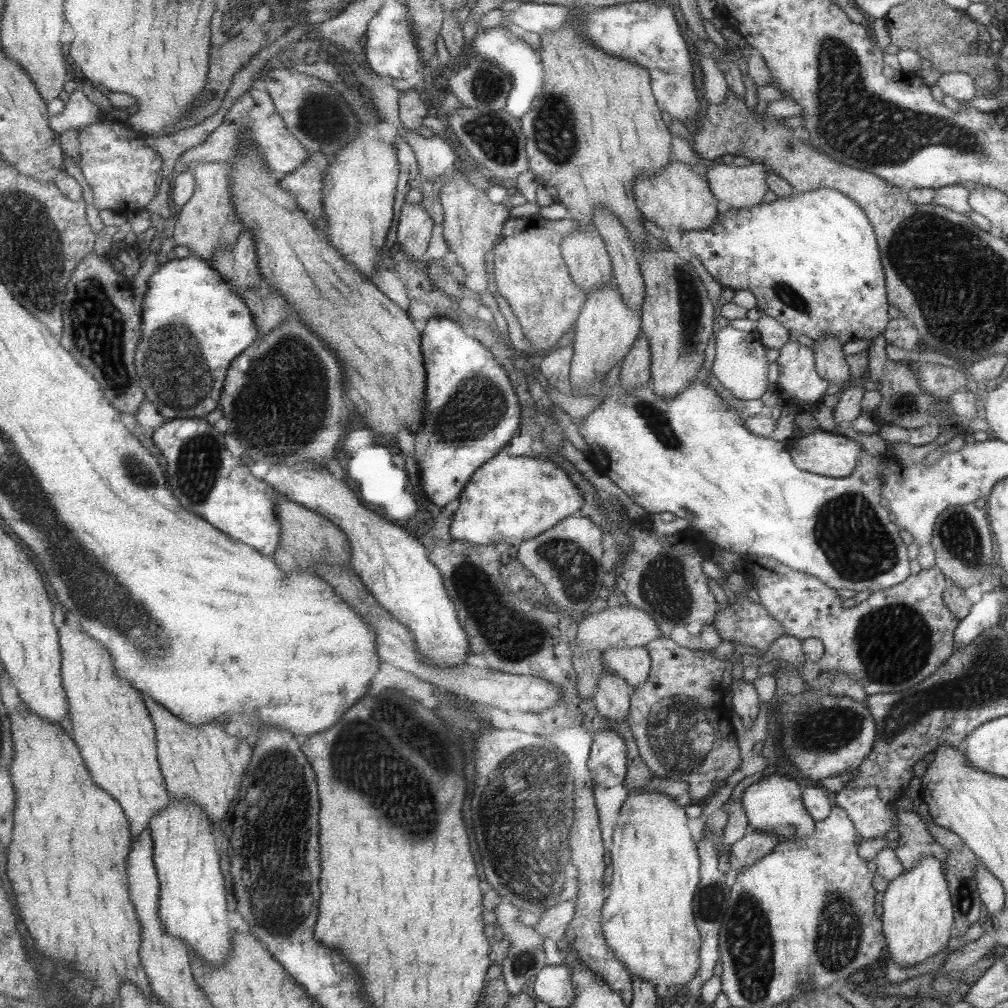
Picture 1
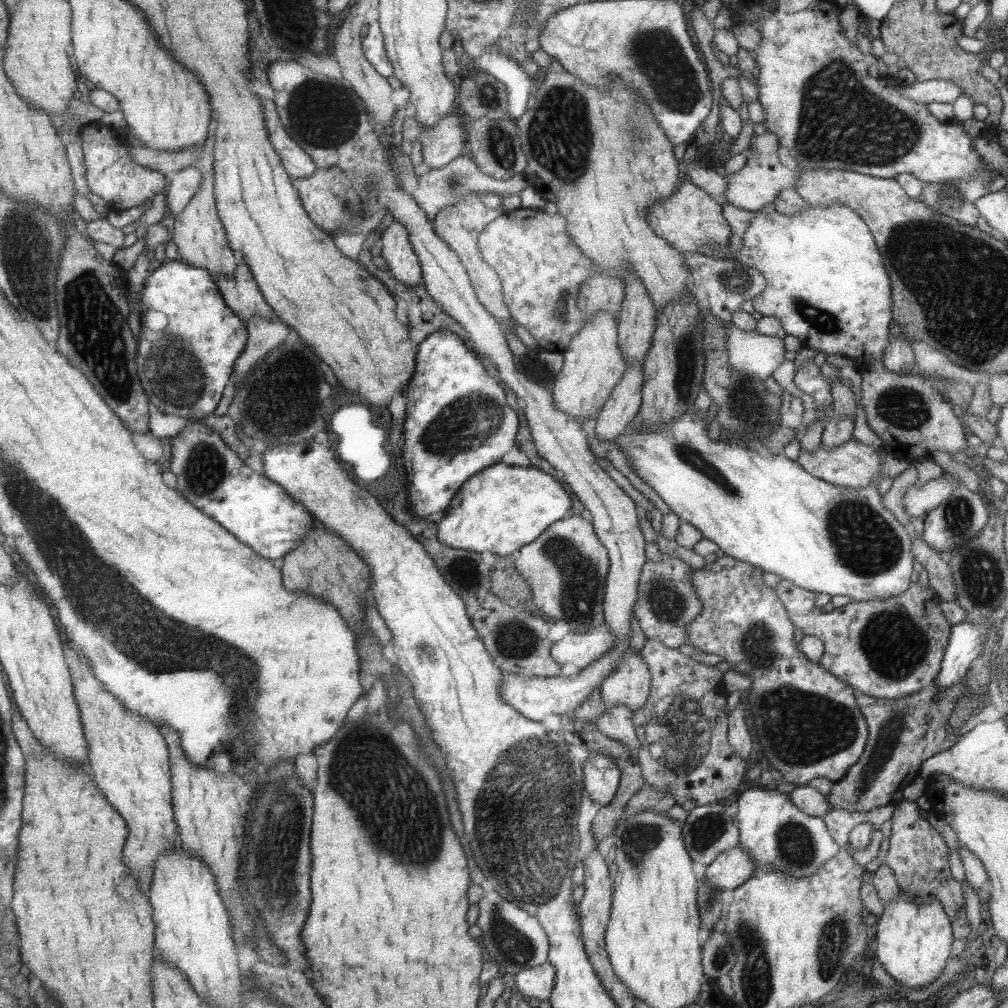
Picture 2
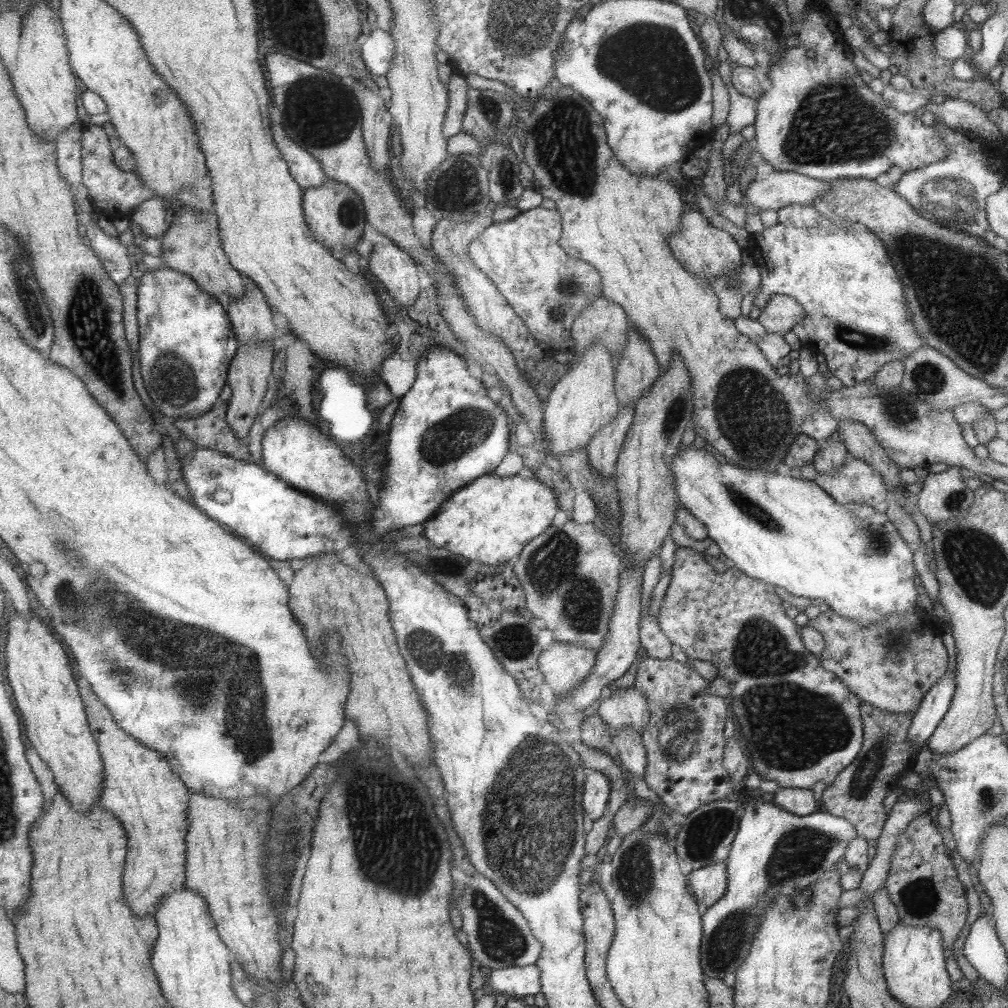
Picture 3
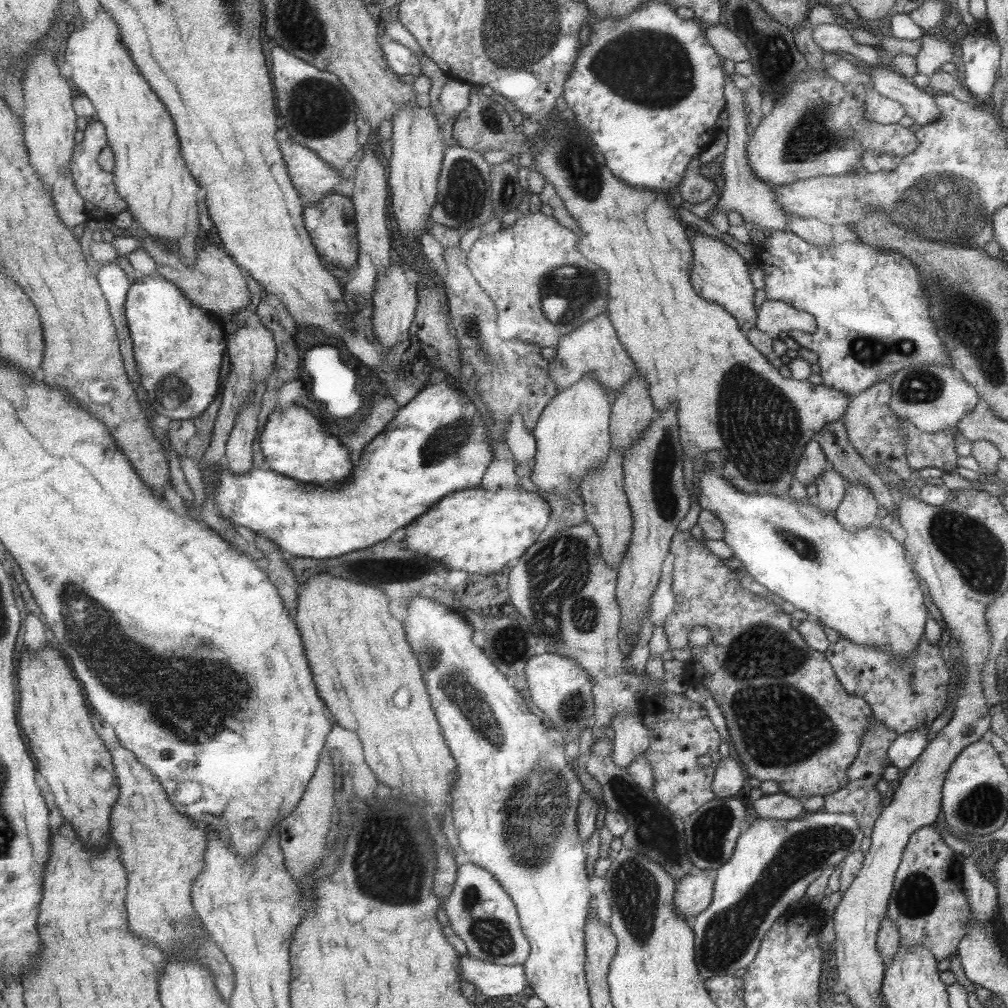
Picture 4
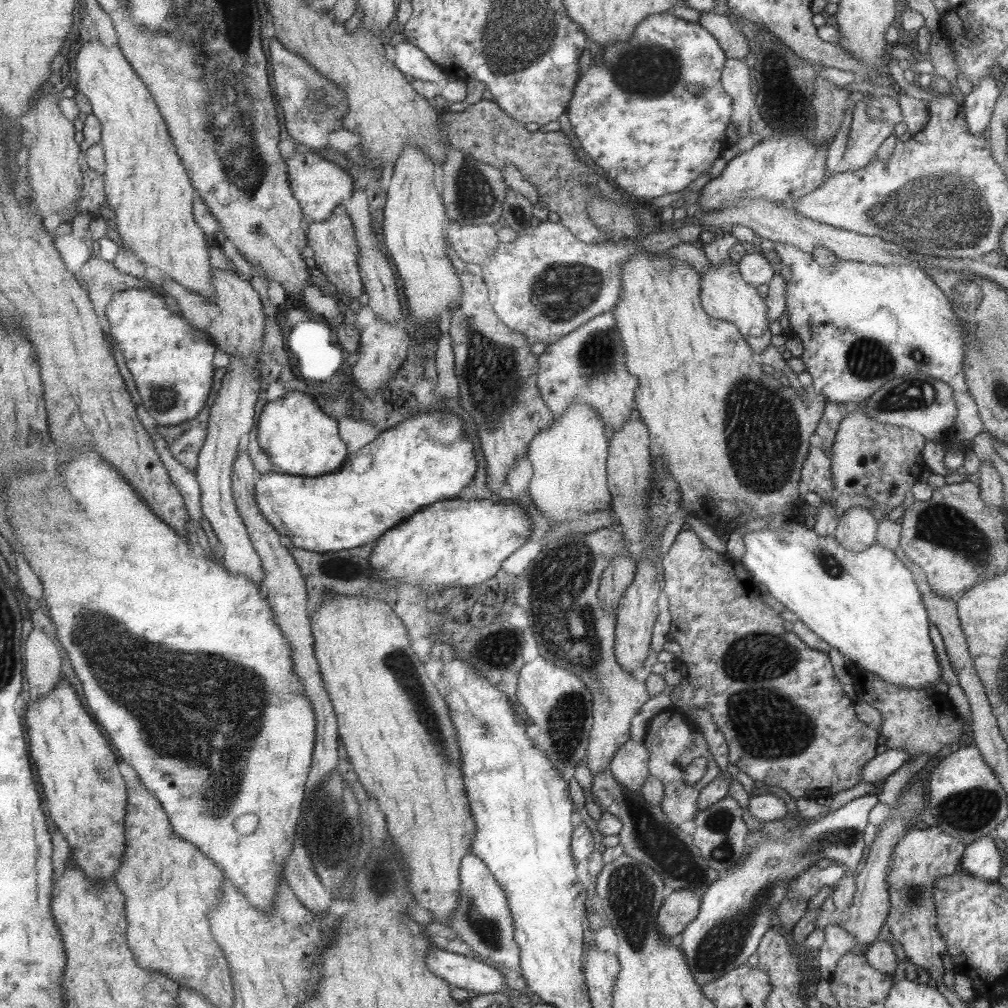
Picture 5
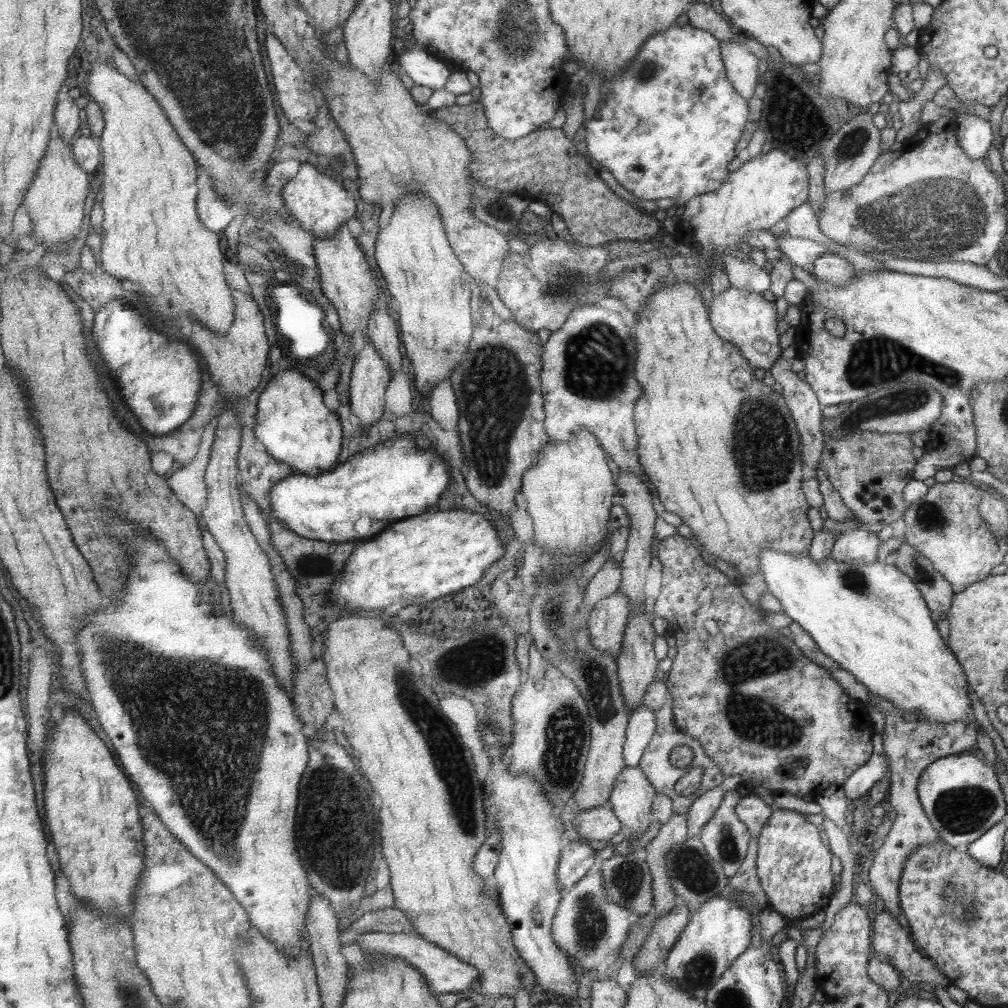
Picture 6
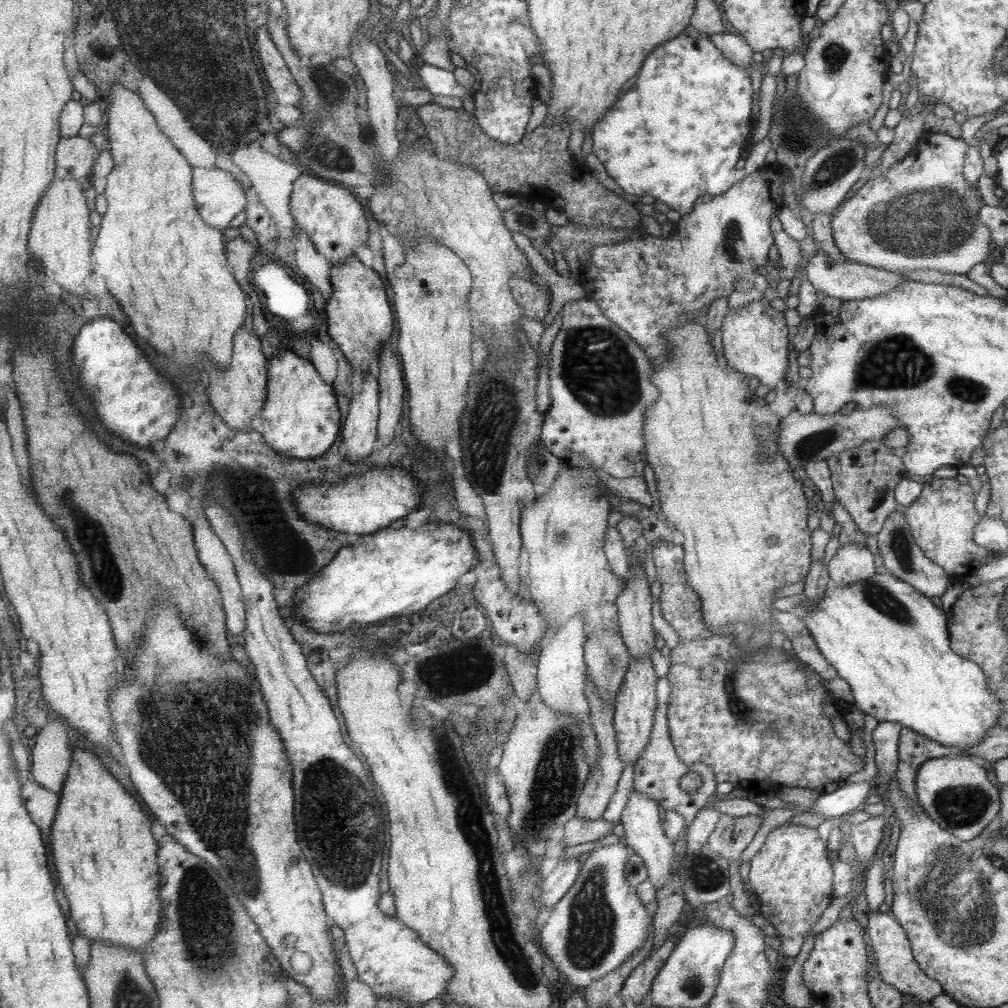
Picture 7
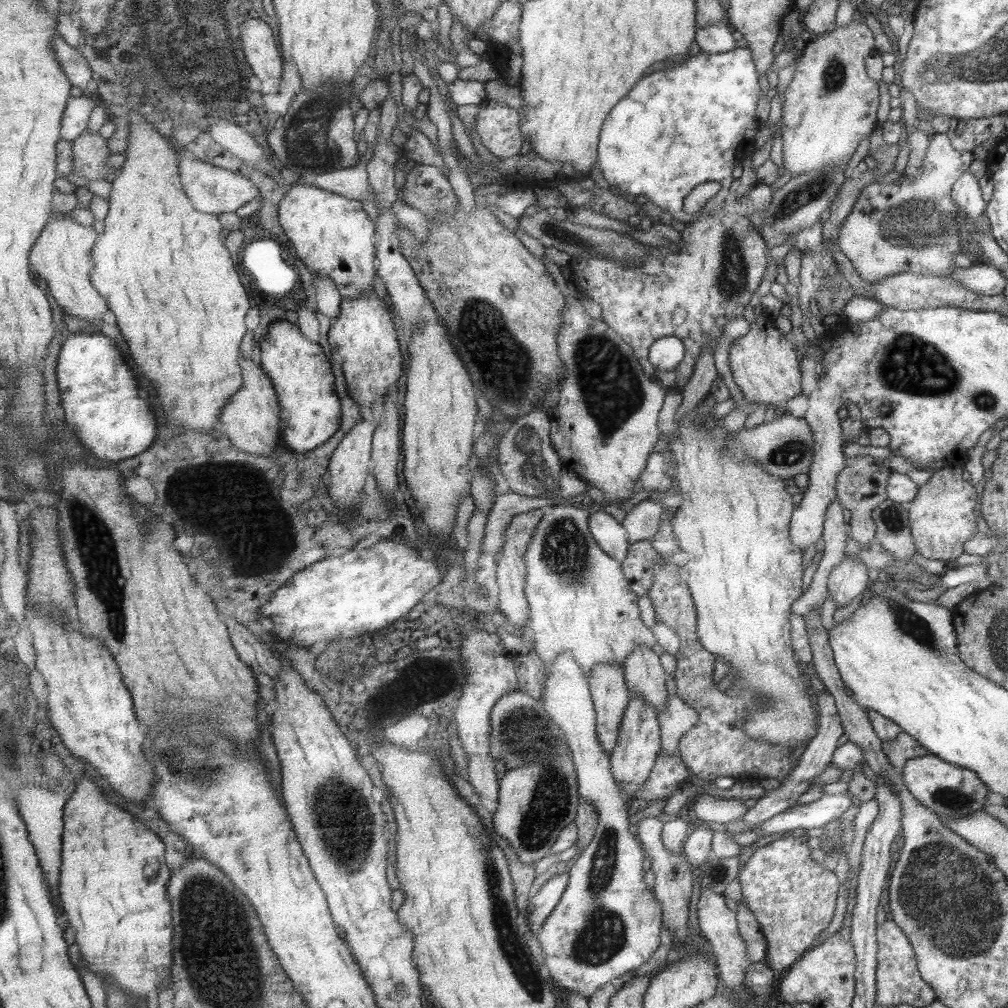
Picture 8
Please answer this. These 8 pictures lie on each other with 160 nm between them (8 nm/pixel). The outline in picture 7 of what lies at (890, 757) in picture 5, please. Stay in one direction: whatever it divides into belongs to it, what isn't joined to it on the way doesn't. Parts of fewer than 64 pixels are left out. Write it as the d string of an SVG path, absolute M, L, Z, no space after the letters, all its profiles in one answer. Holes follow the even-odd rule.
M857 782L856 784L843 784L830 794L822 793L815 804L812 812L829 819L839 819L861 808L866 797L875 791L874 783Z

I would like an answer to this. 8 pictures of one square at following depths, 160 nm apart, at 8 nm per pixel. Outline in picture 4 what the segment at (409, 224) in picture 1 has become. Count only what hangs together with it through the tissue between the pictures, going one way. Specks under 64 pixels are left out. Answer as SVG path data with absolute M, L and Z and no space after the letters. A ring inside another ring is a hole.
M401 264L392 265L388 270L384 270L382 274L379 274L376 283L376 290L373 297L375 302L375 316L373 316L373 334L377 341L385 348L395 348L399 345L402 338L405 338L409 333L409 330L413 327L413 322L416 320L416 313L420 304L419 297L417 297L417 288L414 283L407 281L405 275L408 271L403 269Z

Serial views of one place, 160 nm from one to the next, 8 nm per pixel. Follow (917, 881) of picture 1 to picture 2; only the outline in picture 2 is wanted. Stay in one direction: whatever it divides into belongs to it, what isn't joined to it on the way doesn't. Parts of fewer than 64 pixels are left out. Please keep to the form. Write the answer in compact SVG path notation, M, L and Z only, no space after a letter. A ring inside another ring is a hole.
M900 892L895 900L884 907L875 925L874 958L895 984L913 989L933 984L934 980L940 978L945 962L948 962L953 941L951 923L947 913L944 912L943 905L936 900L916 904L912 896Z

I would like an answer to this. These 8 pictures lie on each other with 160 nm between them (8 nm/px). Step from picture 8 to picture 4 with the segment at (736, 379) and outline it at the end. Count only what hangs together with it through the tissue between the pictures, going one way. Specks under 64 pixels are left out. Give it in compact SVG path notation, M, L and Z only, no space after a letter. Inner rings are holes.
M692 230L690 239L693 247L692 287L705 298L705 301L725 308L725 312L731 313L736 318L737 324L745 328L746 332L751 331L751 328L756 327L753 286L743 258L737 256L729 245L721 244L719 239L709 237L699 230Z

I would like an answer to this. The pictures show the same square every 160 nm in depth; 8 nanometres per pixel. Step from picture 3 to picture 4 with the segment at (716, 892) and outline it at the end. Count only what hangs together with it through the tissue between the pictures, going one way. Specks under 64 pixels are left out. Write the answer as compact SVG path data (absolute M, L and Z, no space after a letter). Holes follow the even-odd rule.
M702 871L695 875L687 874L677 883L673 903L676 912L690 928L694 917L709 906L712 892L712 882Z

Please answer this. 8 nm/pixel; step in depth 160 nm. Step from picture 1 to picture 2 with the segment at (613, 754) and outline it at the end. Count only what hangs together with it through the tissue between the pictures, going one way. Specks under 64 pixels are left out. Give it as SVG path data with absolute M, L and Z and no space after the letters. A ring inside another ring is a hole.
M590 754L582 767L589 800L601 807L609 805L619 786L620 777L612 758L604 754Z

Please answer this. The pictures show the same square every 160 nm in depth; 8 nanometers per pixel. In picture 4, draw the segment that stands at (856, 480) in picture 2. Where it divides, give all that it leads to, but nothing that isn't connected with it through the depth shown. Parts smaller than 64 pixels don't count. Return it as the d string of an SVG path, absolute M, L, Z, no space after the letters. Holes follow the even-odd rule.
M847 483L846 491L838 507L834 510L836 520L842 525L843 528L848 529L849 532L856 532L862 528L867 528L877 522L875 512L877 512L879 504L872 495L871 489L867 484L850 484Z

